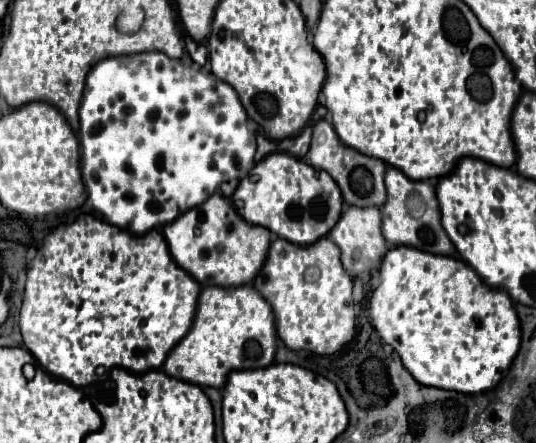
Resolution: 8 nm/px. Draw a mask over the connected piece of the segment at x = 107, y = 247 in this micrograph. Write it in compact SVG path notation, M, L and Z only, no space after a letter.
M80 214L72 224L54 228L36 250L24 284L18 326L24 346L46 372L74 386L88 386L96 380L98 366L126 368L128 372L160 368L170 348L188 332L200 290L202 286L172 260L160 230L134 236L102 218Z

